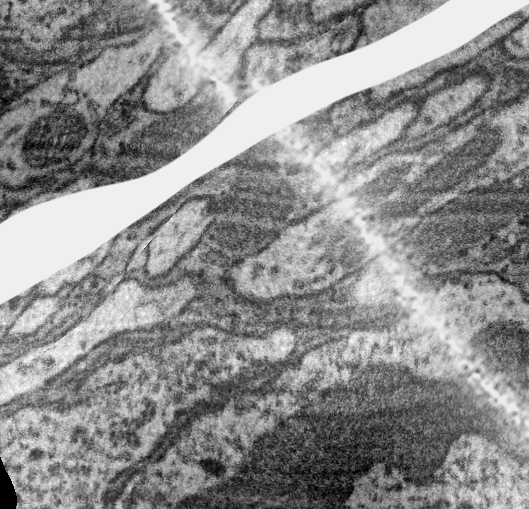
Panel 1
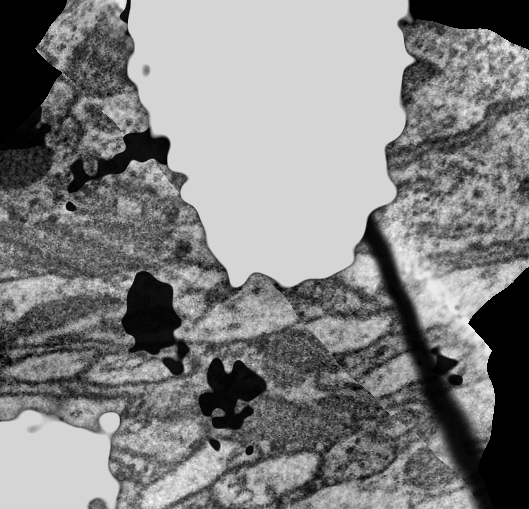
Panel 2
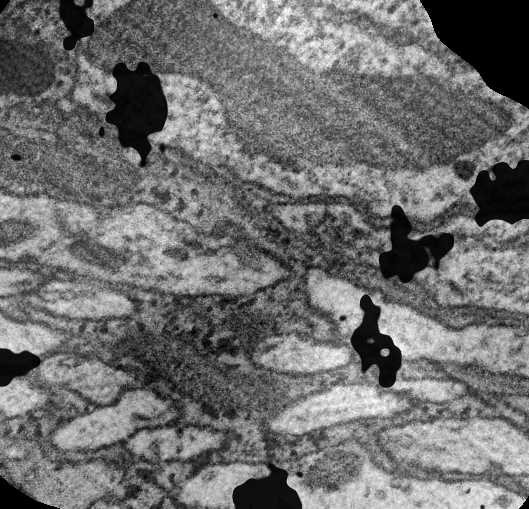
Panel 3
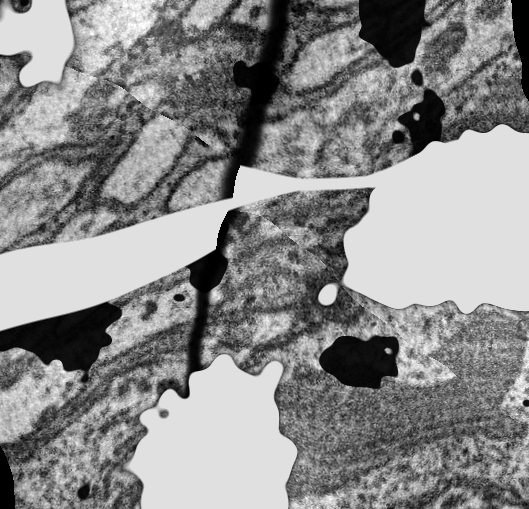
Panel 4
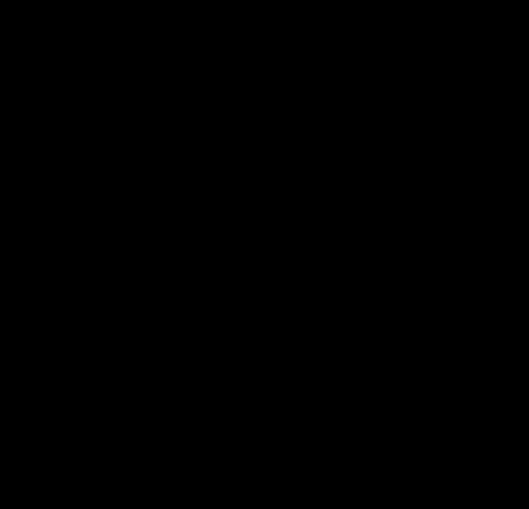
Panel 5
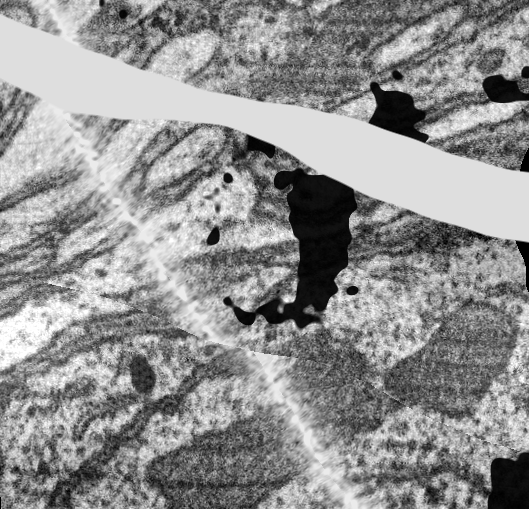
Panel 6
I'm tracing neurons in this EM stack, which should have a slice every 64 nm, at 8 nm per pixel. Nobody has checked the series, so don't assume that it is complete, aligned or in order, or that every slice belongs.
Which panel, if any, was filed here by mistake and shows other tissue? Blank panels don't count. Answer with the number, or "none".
none

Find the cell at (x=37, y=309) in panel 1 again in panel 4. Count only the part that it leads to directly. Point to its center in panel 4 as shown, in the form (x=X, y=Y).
(x=91, y=223)

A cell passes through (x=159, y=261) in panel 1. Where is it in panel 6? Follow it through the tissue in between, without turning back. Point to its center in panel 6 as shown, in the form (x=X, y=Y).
(x=200, y=146)

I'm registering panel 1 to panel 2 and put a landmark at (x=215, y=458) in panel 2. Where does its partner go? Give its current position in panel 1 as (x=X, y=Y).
(x=231, y=46)

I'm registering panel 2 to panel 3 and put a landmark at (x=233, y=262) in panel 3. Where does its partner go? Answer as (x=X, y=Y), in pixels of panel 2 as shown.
(x=264, y=300)

